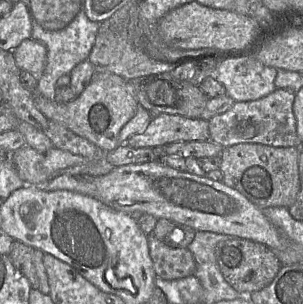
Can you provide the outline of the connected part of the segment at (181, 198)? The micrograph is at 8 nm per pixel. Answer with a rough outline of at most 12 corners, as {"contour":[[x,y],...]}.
{"contour":[[154,161],[42,185],[273,251],[287,240],[223,182]]}

